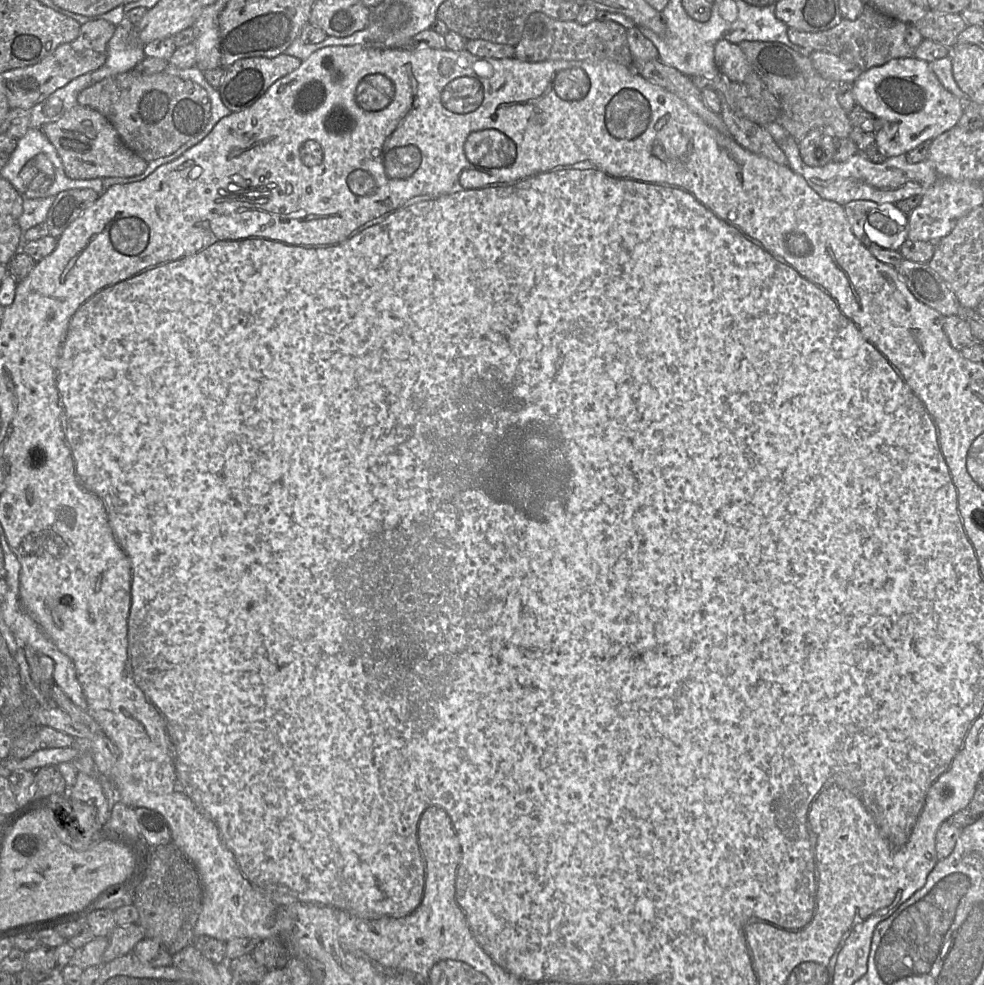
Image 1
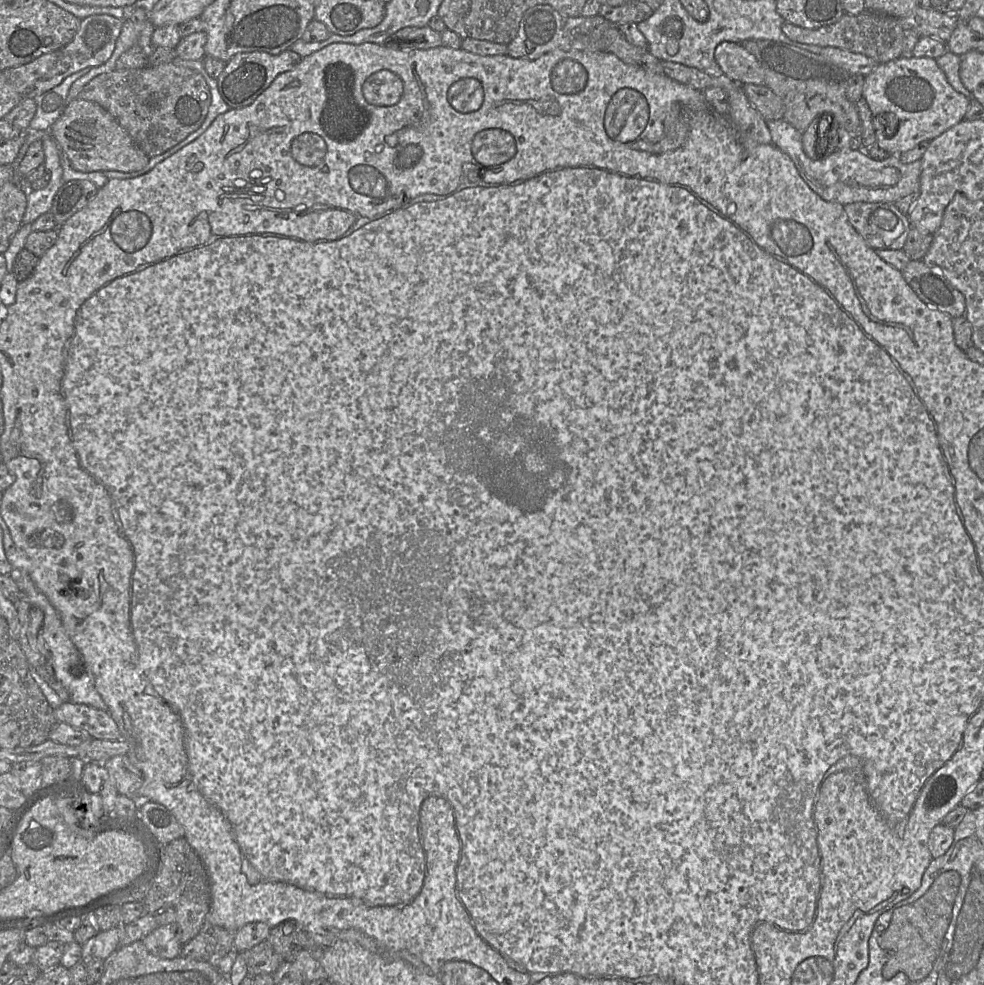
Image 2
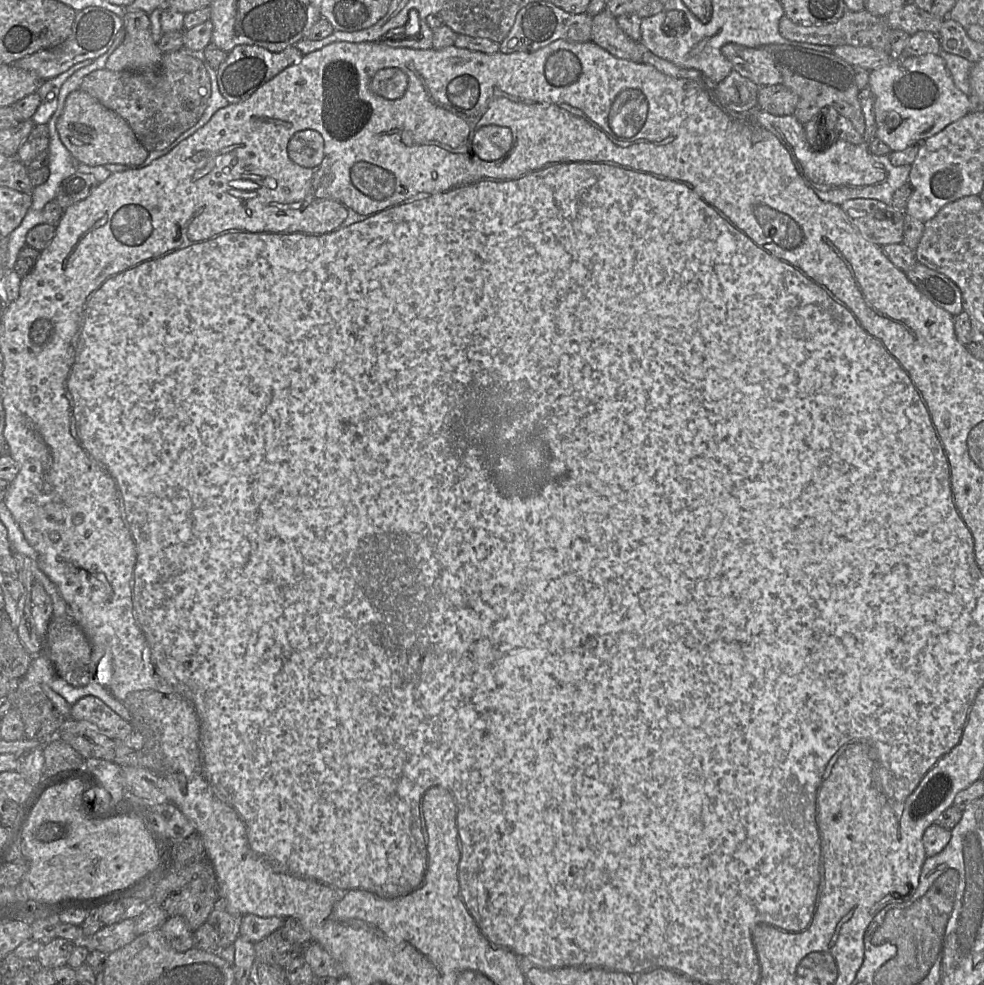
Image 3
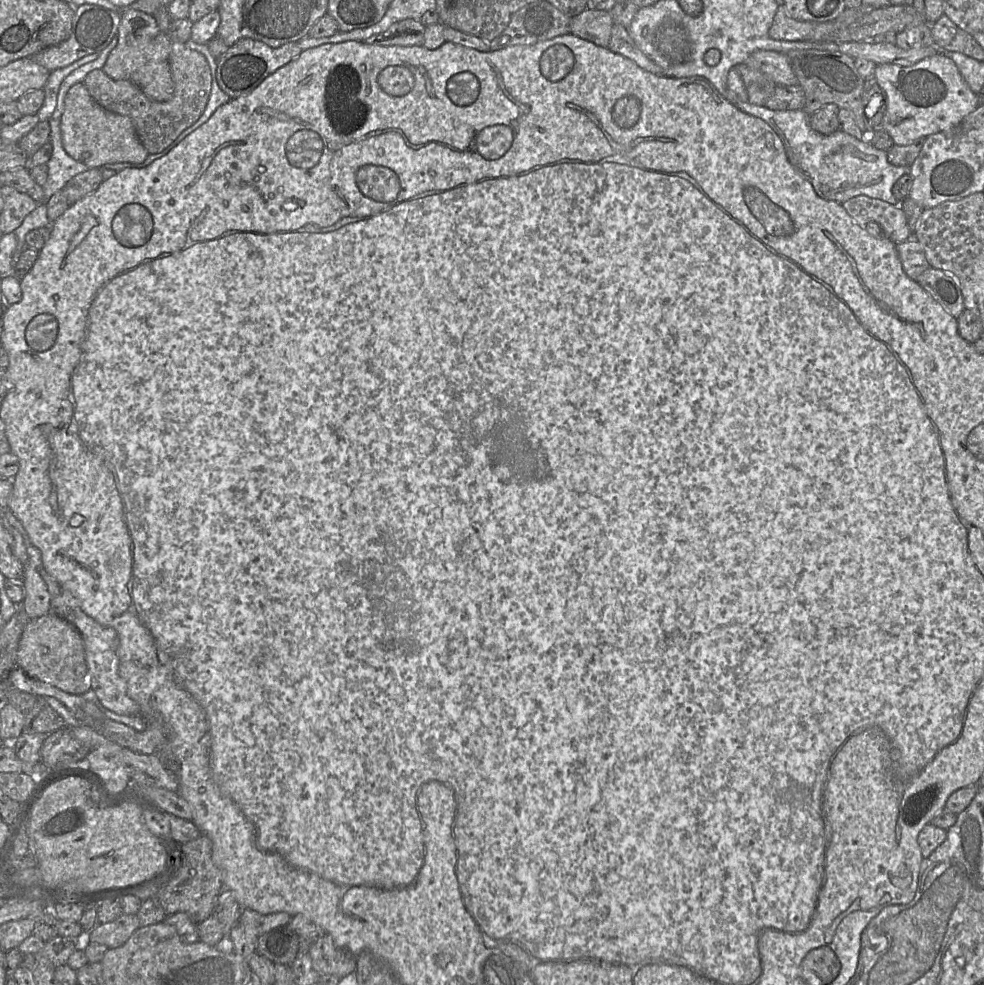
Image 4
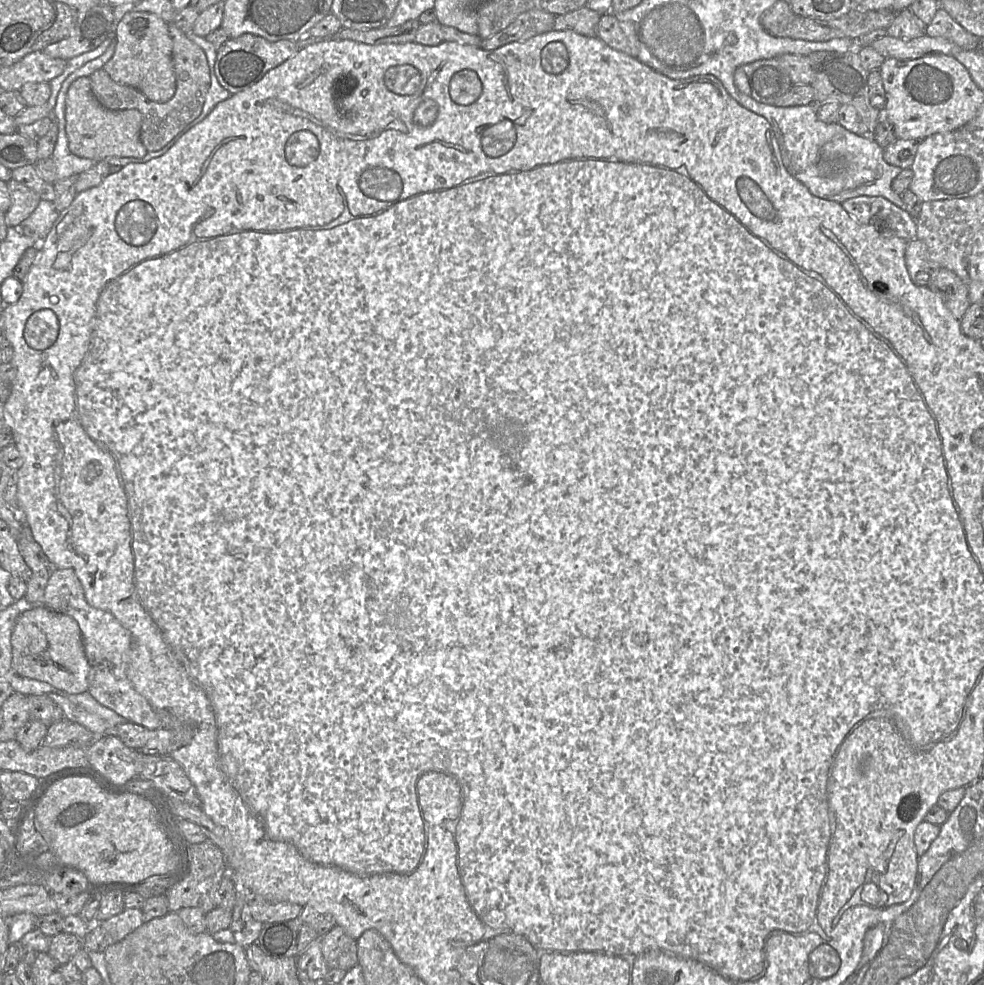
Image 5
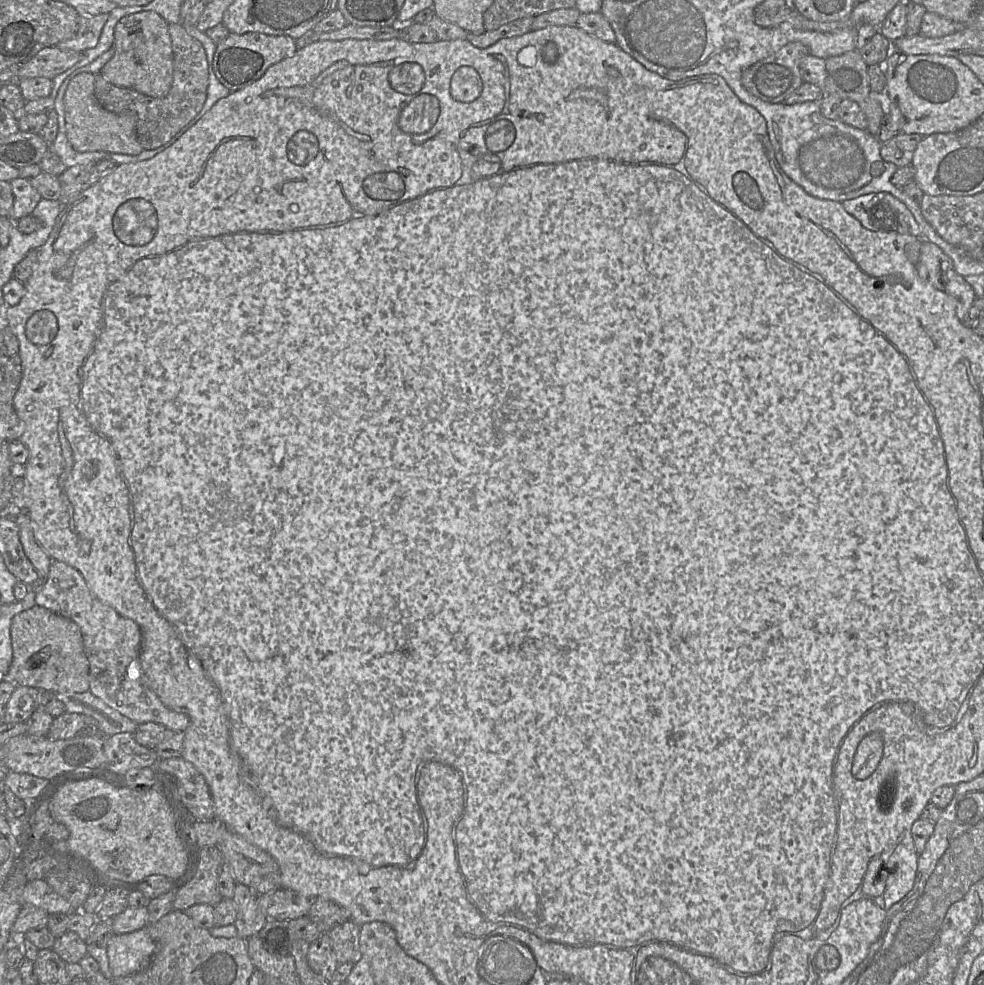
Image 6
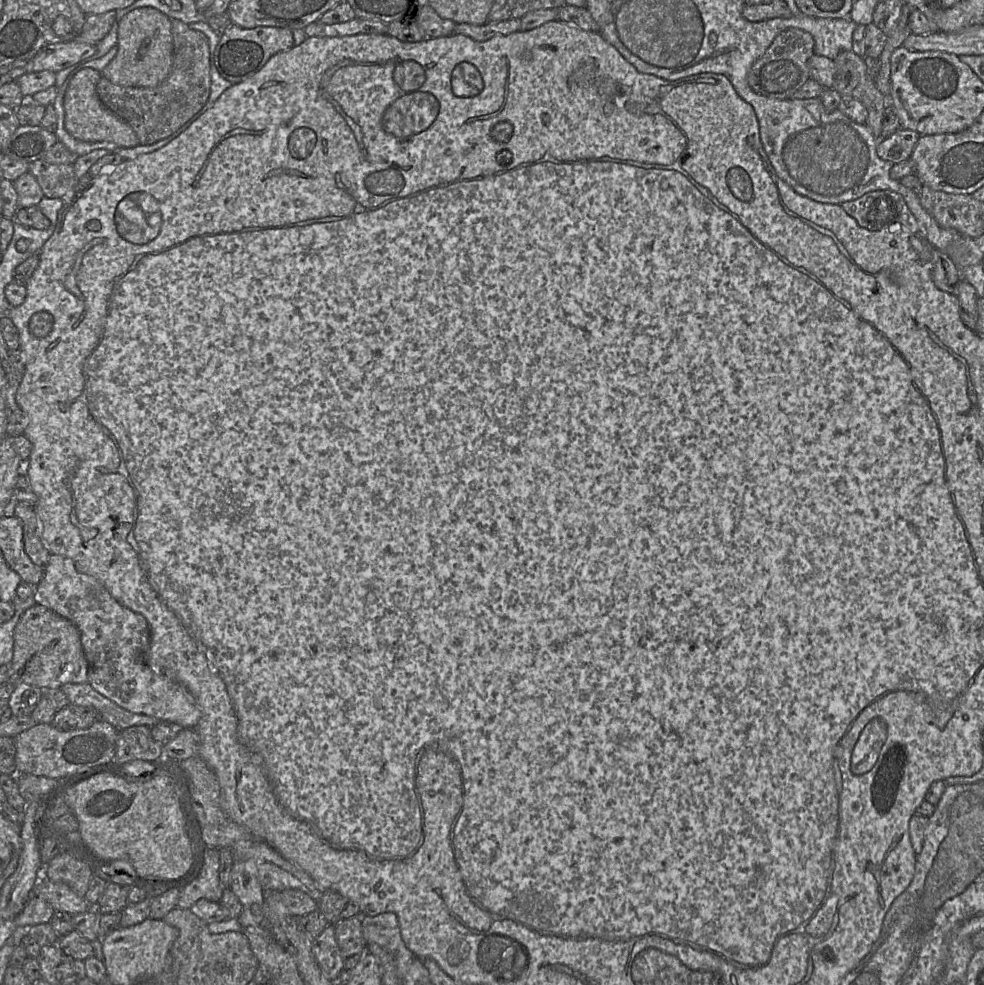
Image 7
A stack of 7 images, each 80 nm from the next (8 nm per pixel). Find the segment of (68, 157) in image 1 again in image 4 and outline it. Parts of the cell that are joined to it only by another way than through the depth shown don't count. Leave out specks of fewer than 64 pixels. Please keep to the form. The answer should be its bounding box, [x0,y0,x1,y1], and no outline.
[60,82,148,168]

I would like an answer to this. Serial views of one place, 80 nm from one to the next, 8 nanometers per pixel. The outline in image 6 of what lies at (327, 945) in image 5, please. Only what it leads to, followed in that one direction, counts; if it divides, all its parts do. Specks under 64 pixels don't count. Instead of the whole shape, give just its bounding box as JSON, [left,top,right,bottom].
[328,920,361,964]

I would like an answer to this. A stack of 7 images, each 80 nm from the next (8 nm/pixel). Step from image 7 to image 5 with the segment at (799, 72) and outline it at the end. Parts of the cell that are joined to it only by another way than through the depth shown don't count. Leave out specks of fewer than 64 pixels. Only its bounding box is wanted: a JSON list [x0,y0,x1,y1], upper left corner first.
[734,57,793,105]

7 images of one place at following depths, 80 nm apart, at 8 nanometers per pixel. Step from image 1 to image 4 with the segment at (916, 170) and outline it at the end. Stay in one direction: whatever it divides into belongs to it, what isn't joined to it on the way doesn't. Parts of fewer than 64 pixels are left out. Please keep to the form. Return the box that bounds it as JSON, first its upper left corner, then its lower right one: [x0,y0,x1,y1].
[732,101,910,206]

